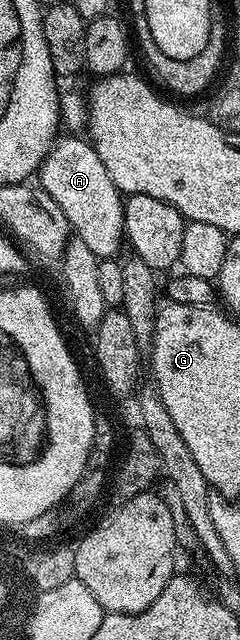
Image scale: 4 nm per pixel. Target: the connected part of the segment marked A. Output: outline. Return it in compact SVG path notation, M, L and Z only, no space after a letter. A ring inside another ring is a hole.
M60 135L57 136L52 149L45 155L44 162L40 164L38 170L38 184L41 189L62 207L62 215L66 215L68 228L94 255L101 259L112 259L117 256L120 244L125 244L124 235L124 203L116 184L110 179L106 167L102 164L102 159L98 159L98 151L94 151L92 142L80 135Z

